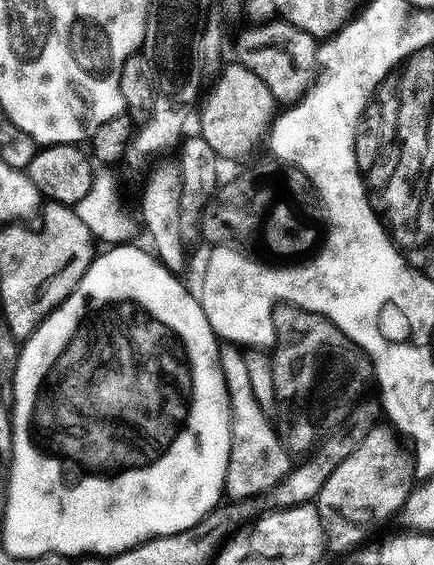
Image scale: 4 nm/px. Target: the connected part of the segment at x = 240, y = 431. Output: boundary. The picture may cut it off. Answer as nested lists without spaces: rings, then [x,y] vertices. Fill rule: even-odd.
[[[223,343],[218,350],[219,366],[224,376],[229,395],[230,416],[232,424],[231,462],[268,462],[268,487],[271,489],[288,474],[292,460],[283,446],[275,425],[272,426],[264,410],[263,403],[256,398],[250,379],[248,358],[235,343]]]

